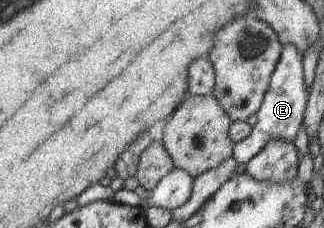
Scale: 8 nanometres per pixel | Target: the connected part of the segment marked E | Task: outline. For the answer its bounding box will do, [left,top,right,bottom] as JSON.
[232,43,308,163]

